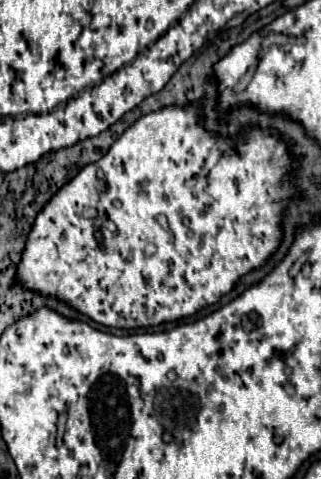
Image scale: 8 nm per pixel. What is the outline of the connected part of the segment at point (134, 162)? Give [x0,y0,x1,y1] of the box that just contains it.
[19,104,291,328]

